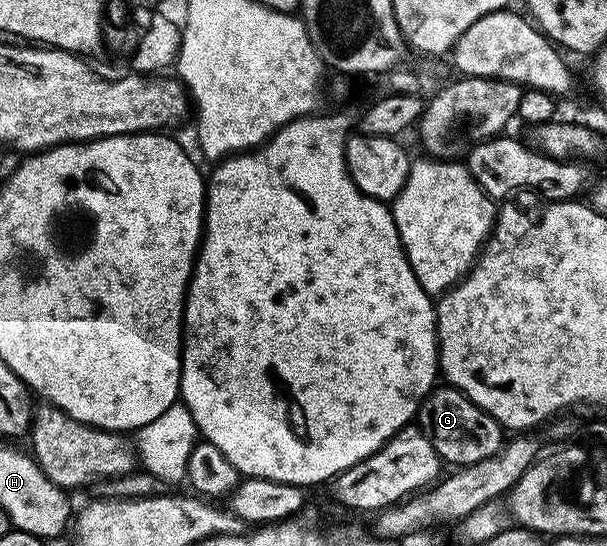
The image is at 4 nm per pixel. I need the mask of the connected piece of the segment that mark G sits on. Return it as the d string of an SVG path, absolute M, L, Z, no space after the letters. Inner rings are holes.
M449 385L435 386L426 396L426 400L418 406L416 426L432 441L432 449L447 464L455 468L467 467L476 461L484 461L484 457L494 456L502 448L504 428L492 416L484 413L480 405L473 403L462 391Z

